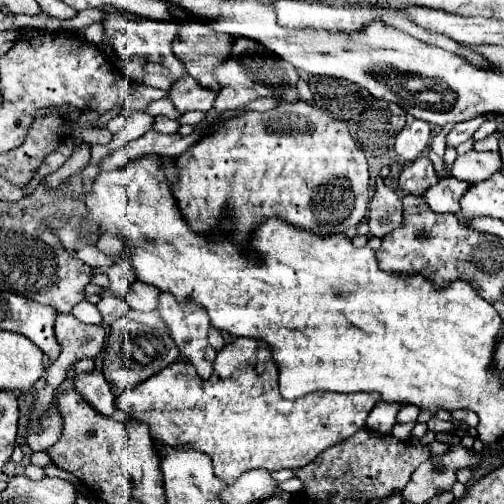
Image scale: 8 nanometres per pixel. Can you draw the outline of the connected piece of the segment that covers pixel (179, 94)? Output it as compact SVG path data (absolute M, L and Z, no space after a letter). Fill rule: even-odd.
M186 75L184 79L172 83L172 87L168 89L168 99L174 103L174 107L180 113L188 113L188 111L210 111L212 103L214 103L214 91L202 89L196 79L192 79L190 75Z

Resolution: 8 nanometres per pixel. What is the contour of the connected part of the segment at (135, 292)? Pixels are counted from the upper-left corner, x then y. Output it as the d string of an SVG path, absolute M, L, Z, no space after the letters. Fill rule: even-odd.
M134 281L130 285L130 295L128 295L128 305L136 311L152 311L156 309L156 297L158 297L158 289L140 281Z

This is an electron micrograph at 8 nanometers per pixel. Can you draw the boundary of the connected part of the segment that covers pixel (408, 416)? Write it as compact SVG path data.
M406 405L406 407L402 407L400 413L398 413L398 423L414 423L416 417L418 417L418 413L420 413L418 407Z

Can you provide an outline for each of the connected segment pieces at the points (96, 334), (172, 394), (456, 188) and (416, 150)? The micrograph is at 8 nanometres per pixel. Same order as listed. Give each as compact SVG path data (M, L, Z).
M58 315L56 317L56 323L54 323L54 333L56 333L56 339L58 339L58 345L60 345L60 355L56 361L52 361L48 367L46 367L46 381L48 381L48 387L44 391L38 391L36 393L36 403L34 403L34 413L32 413L32 419L30 419L30 427L40 419L42 413L46 413L50 401L52 401L52 395L54 395L54 389L66 379L68 375L68 369L76 363L76 361L82 361L82 359L96 359L98 353L102 353L104 349L104 339L106 339L106 333L100 325L86 325L82 321L78 321L74 315Z
M232 339L216 355L216 371L212 379L202 381L194 371L184 371L184 363L172 363L158 375L152 375L144 383L124 391L116 401L118 409L128 415L136 415L140 421L148 423L156 445L166 445L172 449L196 449L212 459L214 475L228 485L234 483L244 471L250 469L298 469L312 463L328 447L342 443L348 435L354 435L358 427L366 425L366 417L372 407L380 401L378 392L337 393L313 392L304 399L284 401L278 391L278 368L272 363L268 347L256 343L254 339Z
M446 177L440 179L436 185L428 187L428 191L424 191L422 199L424 203L436 211L436 213L460 213L460 199L462 195L468 191L468 183L458 181L456 177Z
M412 119L396 135L396 153L404 161L418 159L428 149L430 137L432 137L432 127L420 119Z

